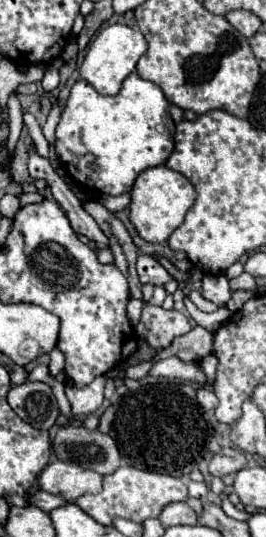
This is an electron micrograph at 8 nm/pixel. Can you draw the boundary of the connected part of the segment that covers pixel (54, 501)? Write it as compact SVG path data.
M36 491L34 495L28 497L28 503L36 505L48 513L48 511L54 511L56 507L64 507L64 503L74 503L74 501L60 499L60 495L48 495L46 491Z

